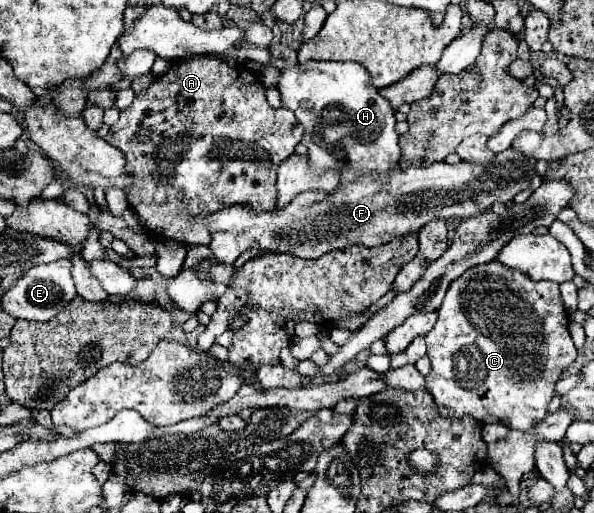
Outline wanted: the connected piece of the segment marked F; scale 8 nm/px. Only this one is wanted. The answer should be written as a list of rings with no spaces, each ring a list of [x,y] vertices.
[[[508,148],[496,154],[488,166],[468,162],[450,166],[446,162],[438,162],[428,168],[398,168],[390,174],[388,186],[376,186],[376,182],[364,174],[346,190],[304,192],[288,206],[274,208],[270,212],[254,212],[248,210],[248,206],[228,206],[204,218],[212,236],[210,252],[222,264],[232,264],[244,250],[250,248],[288,252],[298,258],[312,260],[354,244],[374,248],[390,242],[392,238],[418,232],[434,218],[464,220],[488,210],[496,202],[508,204],[520,190],[530,186],[530,180],[536,176],[534,164],[534,158],[524,158],[518,150]]]

